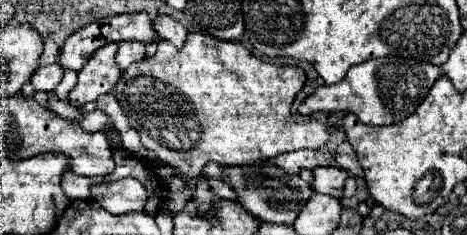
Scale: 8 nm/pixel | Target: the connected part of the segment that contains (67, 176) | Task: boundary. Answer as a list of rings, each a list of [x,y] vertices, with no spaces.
[[[67,170],[63,174],[63,180],[61,180],[61,188],[71,200],[89,200],[91,186],[95,186],[95,184],[99,184],[99,180],[95,180],[95,178],[81,178],[81,176],[73,174],[71,170]]]

